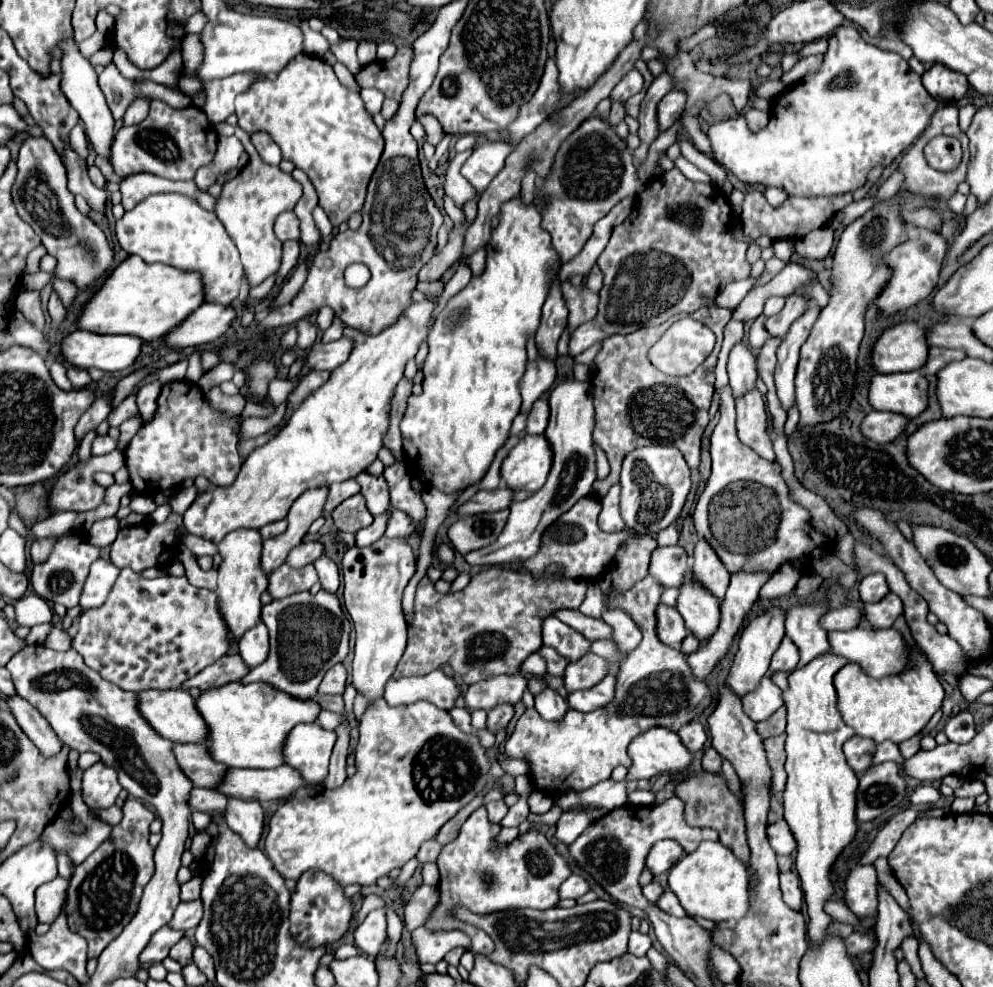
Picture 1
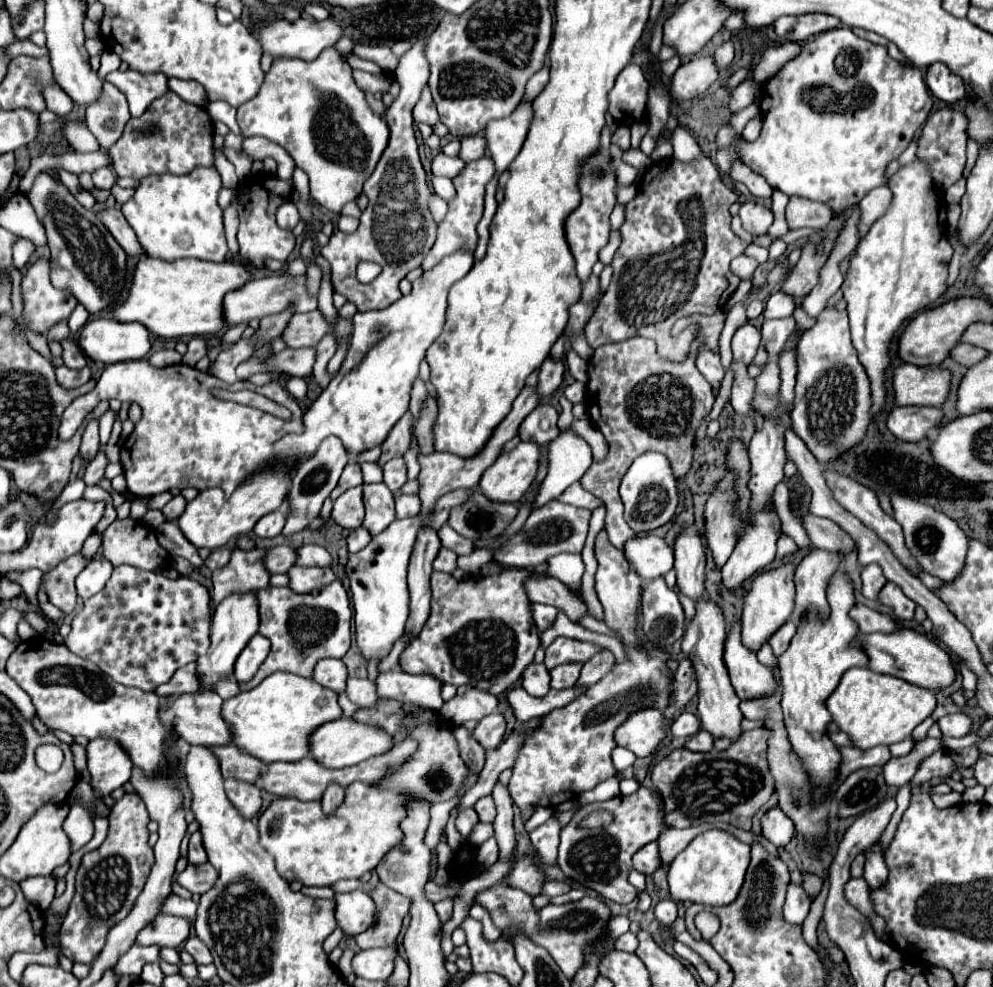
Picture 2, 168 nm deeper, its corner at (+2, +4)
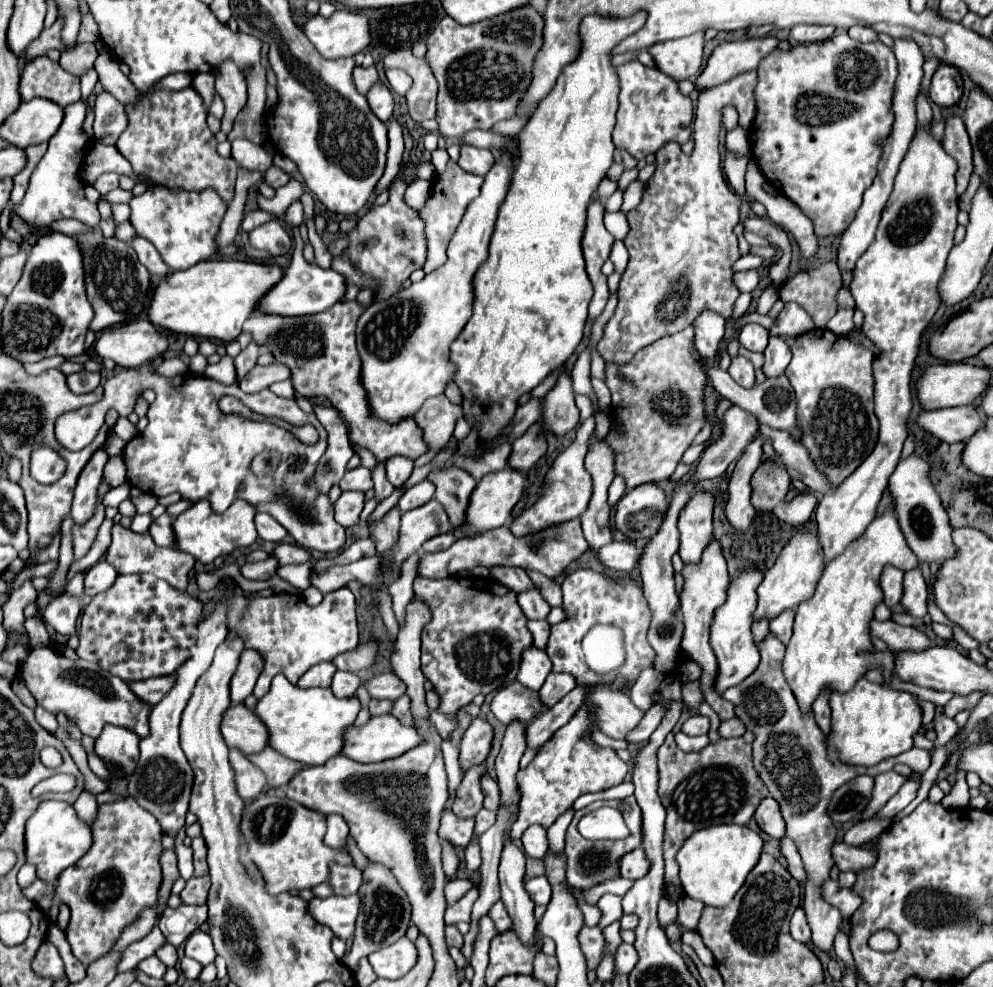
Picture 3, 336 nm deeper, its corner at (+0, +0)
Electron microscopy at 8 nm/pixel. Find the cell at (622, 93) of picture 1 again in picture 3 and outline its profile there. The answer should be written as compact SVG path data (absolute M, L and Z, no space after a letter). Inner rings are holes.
M631 60L617 68L619 74L619 110L613 130L613 142L617 148L627 150L633 158L641 160L647 154L655 154L665 142L687 142L691 138L693 104L677 88L677 82L667 74L643 66L639 60Z

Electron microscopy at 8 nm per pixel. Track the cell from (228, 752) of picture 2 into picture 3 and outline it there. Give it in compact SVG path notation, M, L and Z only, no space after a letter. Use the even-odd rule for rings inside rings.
M265 748L257 754L247 756L251 764L255 764L265 776L267 776L267 788L277 788L277 786L285 786L291 776L303 768L303 764L297 764L293 760L285 760L285 756L281 758L281 754L273 752L271 748Z

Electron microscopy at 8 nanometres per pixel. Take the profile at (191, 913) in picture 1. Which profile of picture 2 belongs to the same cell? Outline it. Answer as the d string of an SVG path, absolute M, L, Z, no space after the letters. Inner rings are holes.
M159 914L151 924L147 924L139 936L137 942L139 946L169 946L169 948L177 948L179 944L183 944L189 936L189 922L185 918L179 916L171 916L171 914Z

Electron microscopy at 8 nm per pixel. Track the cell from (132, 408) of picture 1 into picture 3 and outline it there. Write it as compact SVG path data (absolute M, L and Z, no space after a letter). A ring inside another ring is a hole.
M109 434L109 436L107 436L107 440L105 440L105 450L107 450L107 454L109 454L109 456L119 456L119 454L123 454L125 444L127 444L125 440L121 440L121 438L117 438L117 436Z

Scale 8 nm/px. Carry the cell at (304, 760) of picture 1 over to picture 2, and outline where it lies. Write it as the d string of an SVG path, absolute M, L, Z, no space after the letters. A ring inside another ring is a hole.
M339 718L335 722L327 722L311 734L311 754L317 762L325 764L327 768L345 768L359 764L361 760L389 752L391 746L393 746L393 736L383 732L383 728L363 724L353 718Z

